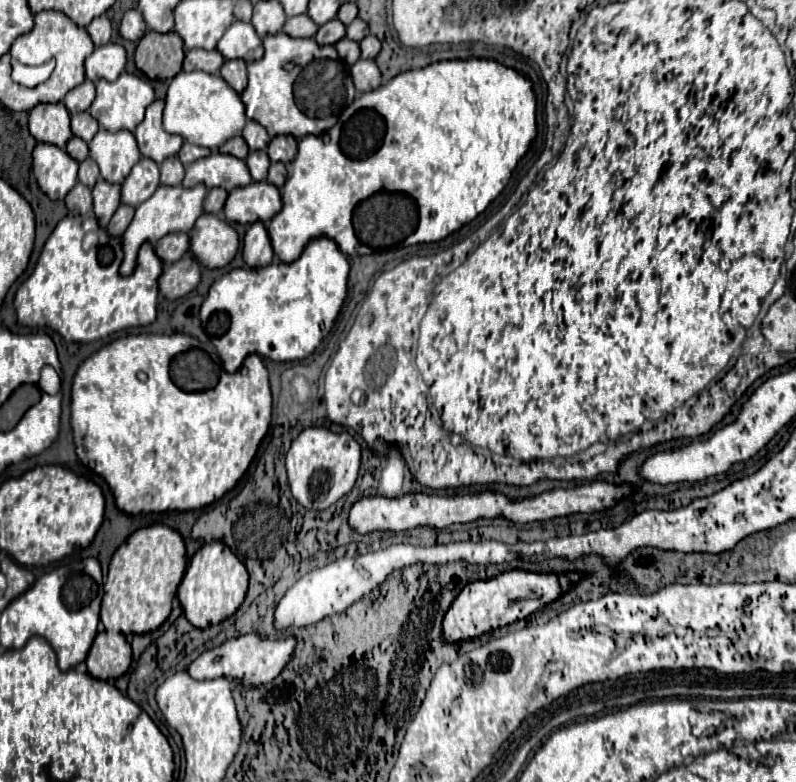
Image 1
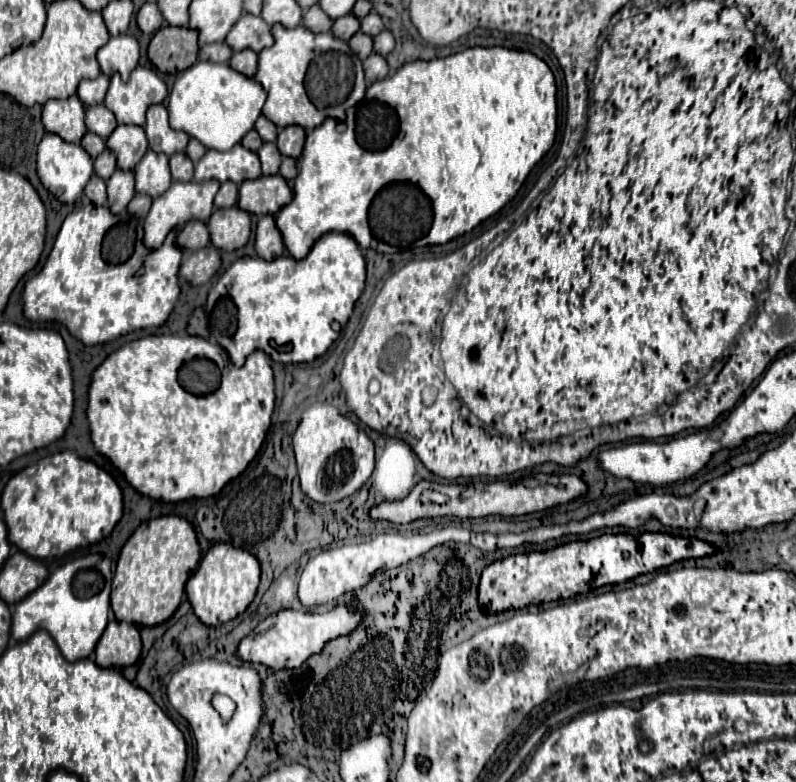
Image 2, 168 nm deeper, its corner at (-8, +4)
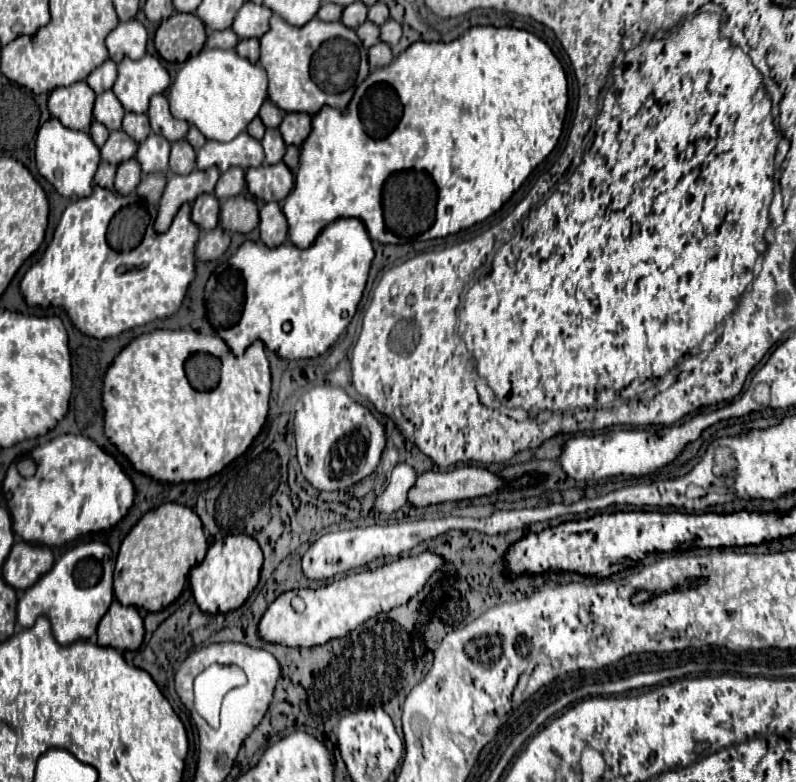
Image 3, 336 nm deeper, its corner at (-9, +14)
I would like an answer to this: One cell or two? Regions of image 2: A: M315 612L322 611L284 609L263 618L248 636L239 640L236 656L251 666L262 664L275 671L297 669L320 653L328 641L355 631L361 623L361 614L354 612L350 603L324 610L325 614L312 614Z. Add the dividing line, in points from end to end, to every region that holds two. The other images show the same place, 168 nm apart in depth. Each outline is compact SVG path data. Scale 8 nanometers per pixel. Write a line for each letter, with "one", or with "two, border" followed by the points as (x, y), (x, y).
A: one

